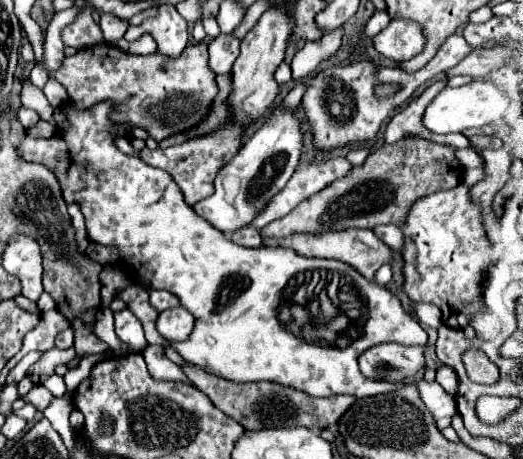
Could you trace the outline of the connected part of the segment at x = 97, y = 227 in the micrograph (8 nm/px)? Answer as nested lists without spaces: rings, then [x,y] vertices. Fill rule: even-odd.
[[[101,102],[89,110],[77,110],[75,106],[69,106],[65,110],[71,122],[69,130],[67,128],[57,130],[53,138],[35,138],[23,134],[17,150],[25,160],[41,162],[55,172],[55,176],[61,182],[65,202],[79,202],[81,212],[85,214],[87,234],[91,242],[119,246],[121,262],[125,262],[133,270],[139,282],[149,282],[153,290],[173,292],[181,300],[181,306],[189,308],[189,312],[195,316],[193,334],[185,342],[172,343],[172,347],[187,362],[193,362],[195,366],[201,366],[203,370],[215,376],[235,382],[271,380],[299,388],[311,396],[353,394],[357,398],[367,398],[373,394],[385,394],[395,390],[395,384],[391,382],[375,382],[375,380],[365,380],[365,376],[359,376],[357,356],[375,344],[391,342],[391,340],[401,344],[427,344],[425,330],[401,306],[401,300],[385,286],[379,286],[375,280],[367,280],[355,268],[349,268],[349,264],[345,262],[329,260],[329,258],[307,258],[281,246],[243,248],[233,244],[231,240],[225,238],[225,234],[211,228],[209,222],[201,220],[201,216],[193,216],[193,208],[185,204],[181,190],[165,170],[157,170],[145,164],[143,160],[139,160],[137,156],[125,156],[115,148],[113,138],[107,132],[109,126],[113,124],[107,118],[113,108],[115,108],[113,102],[107,104]],[[307,270],[327,270],[341,276],[339,298],[347,298],[347,310],[349,312],[355,310],[355,318],[357,318],[357,320],[353,318],[353,328],[357,328],[357,336],[351,342],[347,340],[341,346],[337,338],[335,342],[329,344],[311,344],[299,340],[281,326],[279,322],[281,290],[295,274]]]

